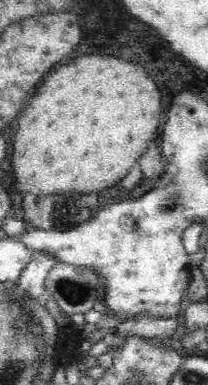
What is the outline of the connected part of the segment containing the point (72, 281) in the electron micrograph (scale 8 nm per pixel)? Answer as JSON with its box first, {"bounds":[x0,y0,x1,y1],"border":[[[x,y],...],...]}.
{"bounds":[45,262,105,315],"border":[[[55,262],[45,279],[45,288],[65,315],[87,313],[105,294],[101,278],[93,270],[65,262]]]}

